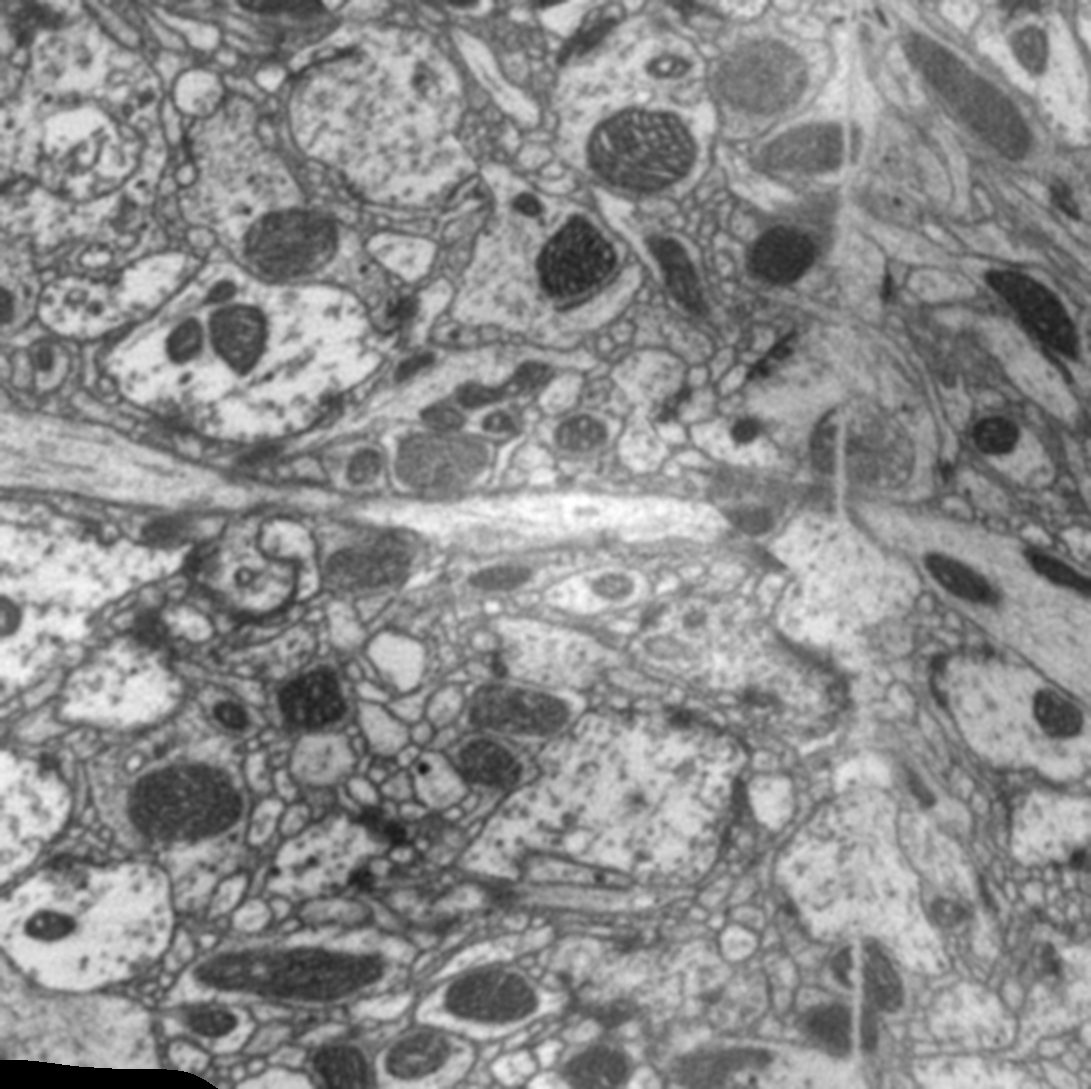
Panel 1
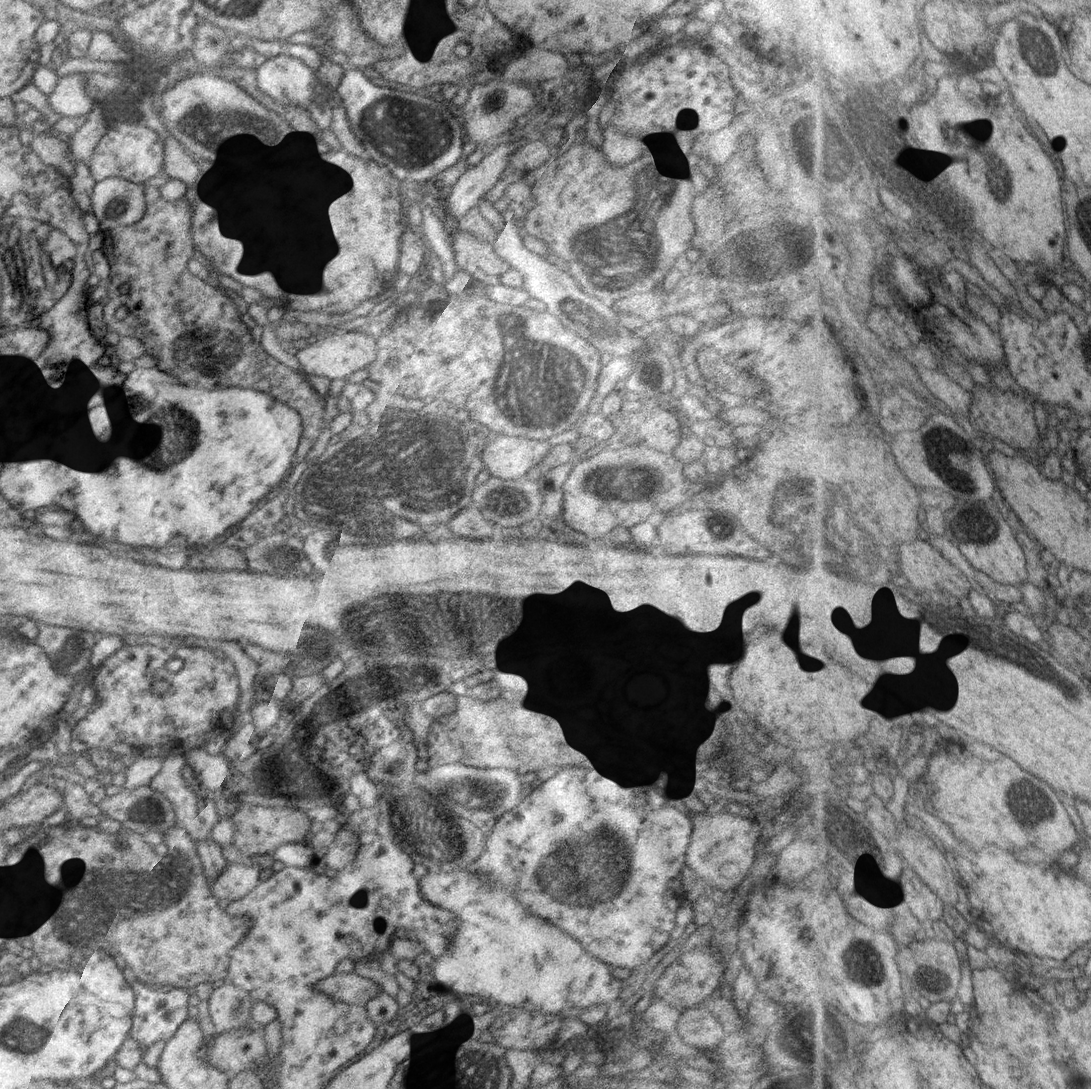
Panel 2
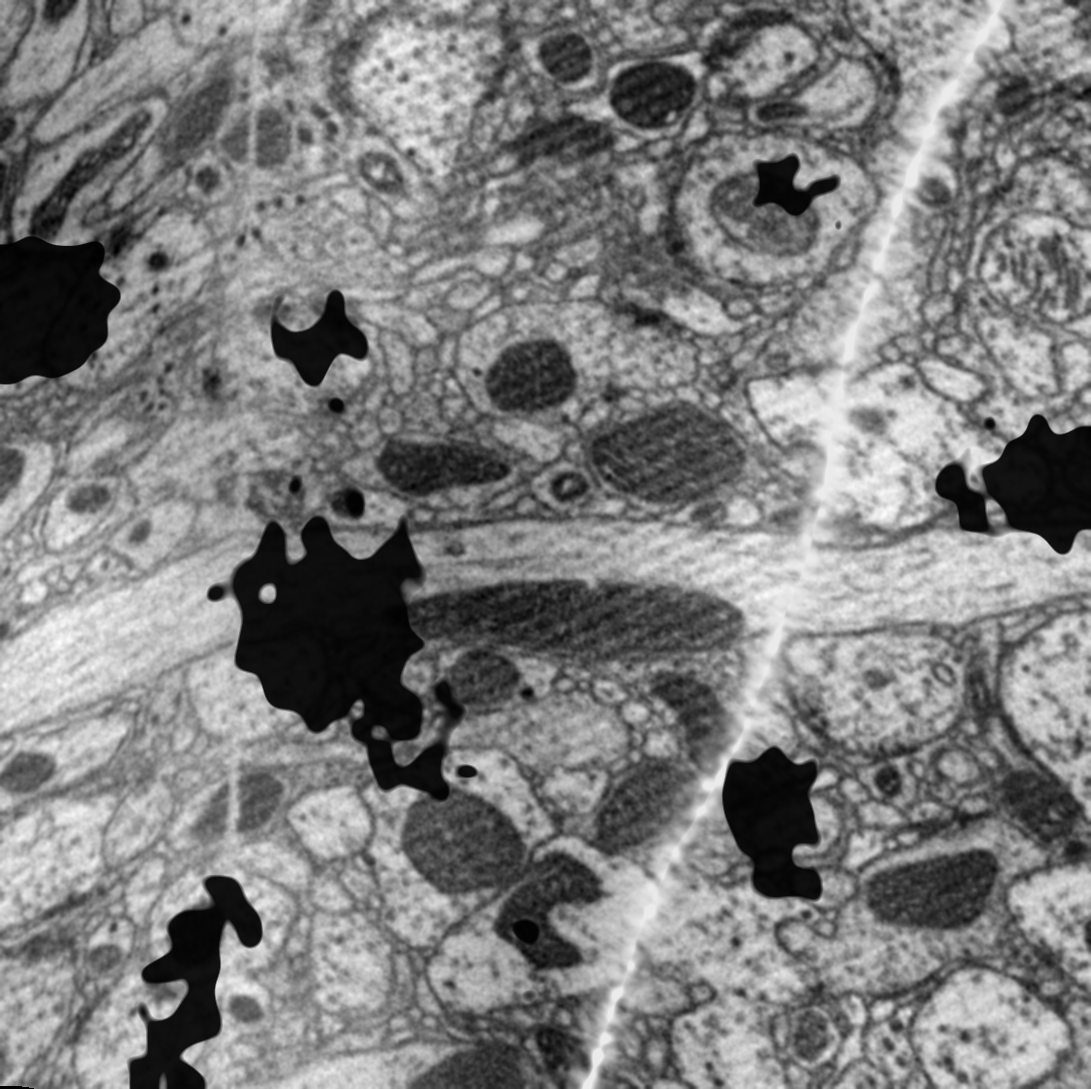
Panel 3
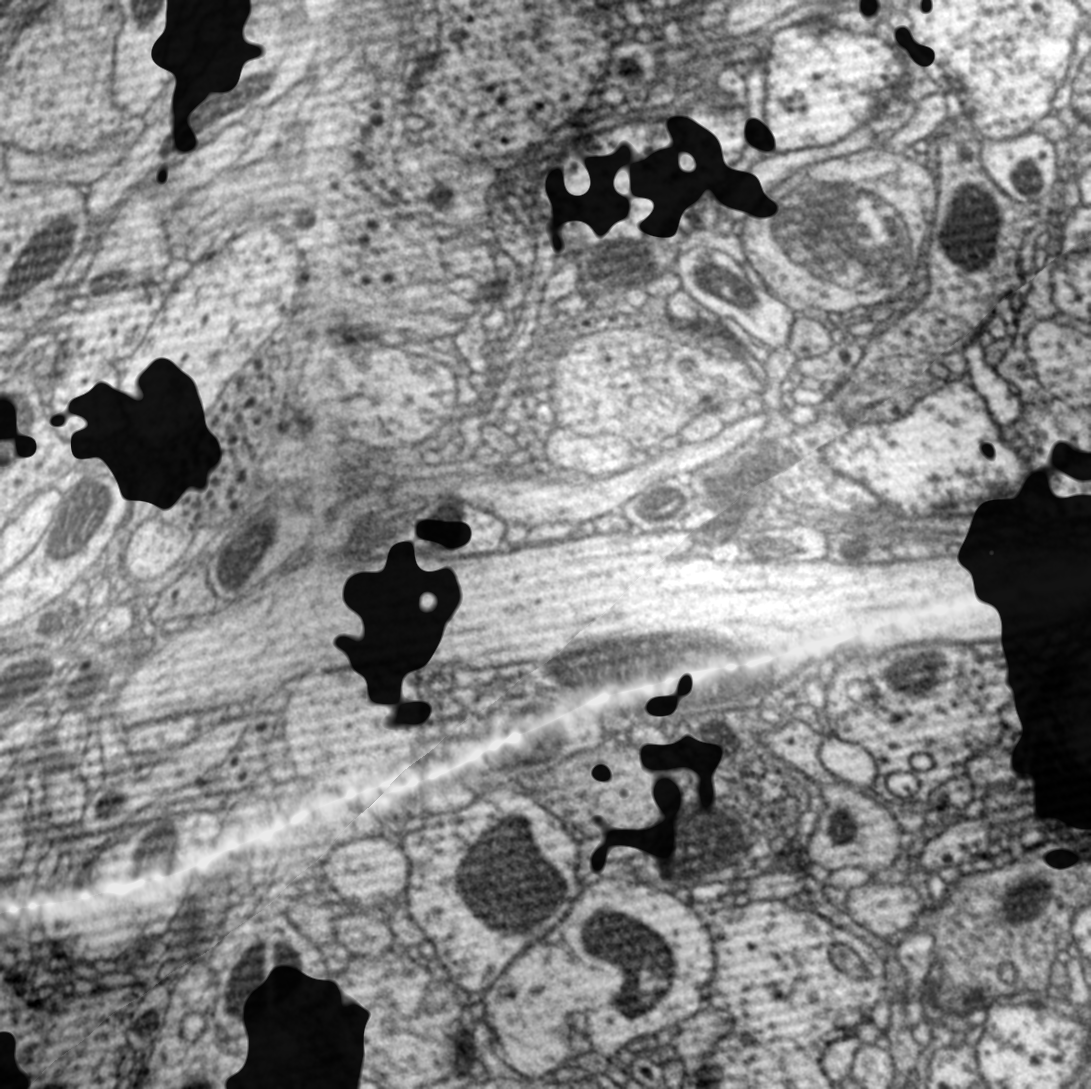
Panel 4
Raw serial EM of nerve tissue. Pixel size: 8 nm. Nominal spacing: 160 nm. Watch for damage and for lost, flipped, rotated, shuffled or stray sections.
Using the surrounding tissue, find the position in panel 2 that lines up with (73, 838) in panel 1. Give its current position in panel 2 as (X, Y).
(16, 950)

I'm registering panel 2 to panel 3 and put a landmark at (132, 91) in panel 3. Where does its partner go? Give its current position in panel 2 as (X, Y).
(940, 115)

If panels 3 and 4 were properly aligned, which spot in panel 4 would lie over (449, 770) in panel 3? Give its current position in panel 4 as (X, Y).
(486, 824)

